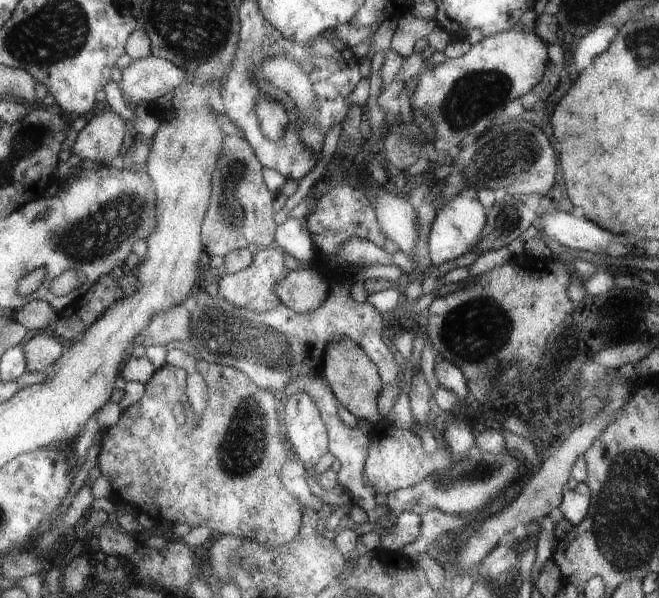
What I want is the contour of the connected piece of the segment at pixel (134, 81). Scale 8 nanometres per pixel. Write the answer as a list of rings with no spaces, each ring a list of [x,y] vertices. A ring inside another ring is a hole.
[[[153,54],[134,60],[122,70],[121,93],[130,103],[153,103],[184,83],[184,70],[170,60]]]

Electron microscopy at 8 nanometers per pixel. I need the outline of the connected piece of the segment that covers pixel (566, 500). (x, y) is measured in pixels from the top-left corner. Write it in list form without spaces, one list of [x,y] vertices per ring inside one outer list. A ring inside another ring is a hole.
[[[586,481],[569,485],[562,492],[562,497],[557,508],[562,512],[562,516],[575,526],[587,516],[589,503],[591,502],[590,490]]]

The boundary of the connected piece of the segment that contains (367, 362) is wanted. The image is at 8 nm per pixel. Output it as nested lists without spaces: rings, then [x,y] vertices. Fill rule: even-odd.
[[[343,337],[328,346],[326,358],[323,363],[322,375],[332,386],[343,408],[355,416],[373,426],[381,418],[377,400],[383,388],[381,376],[375,364],[351,339]]]

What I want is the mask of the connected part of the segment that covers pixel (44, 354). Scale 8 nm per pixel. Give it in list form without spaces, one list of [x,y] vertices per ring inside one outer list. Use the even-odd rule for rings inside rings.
[[[32,333],[24,343],[24,351],[27,370],[31,373],[45,373],[62,358],[65,348],[57,341],[56,336]]]

